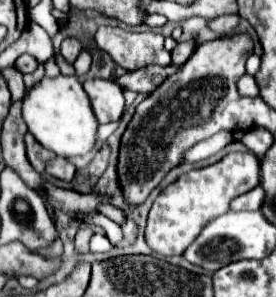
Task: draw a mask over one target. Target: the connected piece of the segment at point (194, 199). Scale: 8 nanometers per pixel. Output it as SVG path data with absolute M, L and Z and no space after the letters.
M230 153L204 169L180 175L156 197L146 225L146 243L160 255L182 255L204 225L230 209L232 199L260 185L260 161L252 153Z

